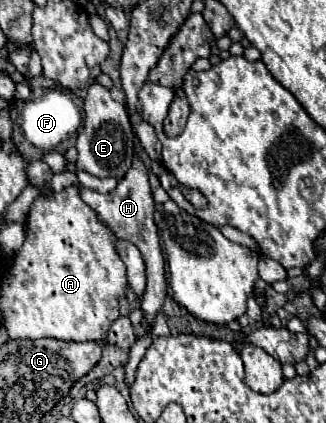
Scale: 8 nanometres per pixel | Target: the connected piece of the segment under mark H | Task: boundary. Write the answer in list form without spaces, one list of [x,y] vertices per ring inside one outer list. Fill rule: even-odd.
[[[135,151],[131,169],[119,179],[119,185],[113,193],[101,195],[101,193],[95,193],[91,189],[79,187],[79,195],[97,213],[99,221],[103,221],[119,239],[129,239],[141,251],[143,261],[145,261],[145,269],[147,269],[147,289],[145,289],[145,295],[141,299],[141,309],[145,311],[143,323],[149,327],[153,323],[153,317],[159,313],[159,309],[163,305],[163,299],[167,295],[167,283],[165,283],[165,259],[163,259],[163,253],[161,253],[157,227],[153,223],[153,211],[155,211],[153,193],[151,193],[151,187],[149,187],[147,167],[145,167],[139,151]]]

